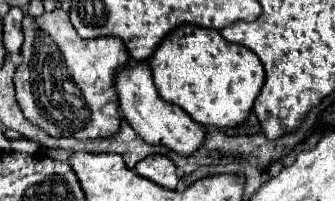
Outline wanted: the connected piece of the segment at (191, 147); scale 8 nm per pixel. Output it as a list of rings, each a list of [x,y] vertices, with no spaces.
[[[145,63],[127,65],[115,75],[115,89],[121,103],[121,113],[127,119],[127,123],[139,133],[139,137],[151,145],[163,145],[173,149],[179,155],[189,157],[191,153],[197,153],[205,141],[205,127],[195,123],[181,107],[175,107],[161,99],[153,85],[151,69]]]

